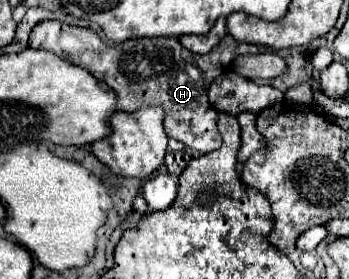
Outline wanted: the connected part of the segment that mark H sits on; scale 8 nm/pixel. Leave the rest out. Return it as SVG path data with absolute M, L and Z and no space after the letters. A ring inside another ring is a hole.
M42 21L32 33L28 47L44 49L60 57L72 57L76 65L84 65L98 81L104 81L114 89L118 111L136 111L138 105L158 105L166 113L166 133L186 147L202 153L216 151L220 147L218 133L218 111L210 105L206 93L210 83L224 73L226 61L232 61L240 53L256 53L256 45L236 43L226 35L218 47L206 55L190 53L178 41L178 37L132 37L122 45L106 45L96 31L88 27L72 27L62 21ZM94 39L98 47L94 49Z

